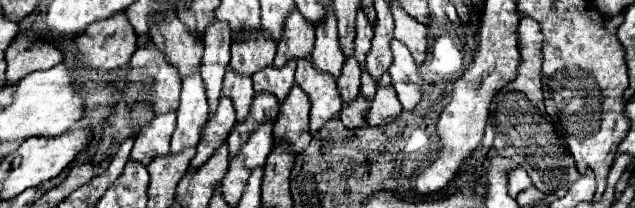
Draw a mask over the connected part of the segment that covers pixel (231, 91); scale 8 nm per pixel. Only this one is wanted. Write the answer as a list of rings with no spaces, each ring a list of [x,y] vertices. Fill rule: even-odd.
[[[228,68],[226,76],[224,76],[222,96],[232,100],[234,108],[236,108],[236,120],[244,122],[244,118],[248,116],[248,110],[252,106],[252,98],[254,98],[252,78],[236,74],[232,68]]]

